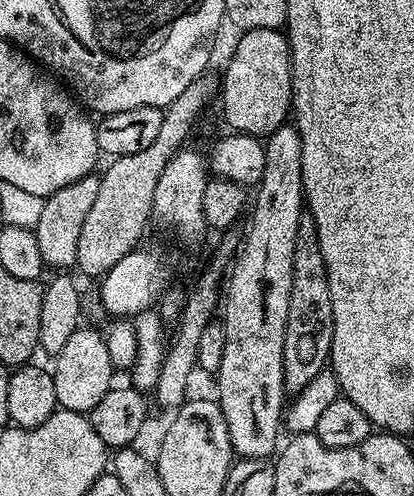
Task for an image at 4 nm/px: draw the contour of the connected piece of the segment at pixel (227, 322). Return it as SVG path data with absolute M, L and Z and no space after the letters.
M286 122L275 129L264 141L265 157L263 158L263 174L260 184L256 185L257 201L252 201L253 225L245 236L245 244L240 245L237 261L233 264L233 273L228 273L227 287L223 292L223 323L225 325L225 337L227 346L223 346L223 362L219 362L219 370L215 374L217 388L221 391L219 403L223 410L223 418L227 418L227 434L233 447L234 453L242 460L267 460L278 451L277 439L283 433L283 413L287 407L287 393L285 391L285 379L283 378L283 342L287 334L287 306L291 302L291 278L293 277L293 263L295 262L295 230L299 230L299 218L303 215L303 201L305 191L303 190L303 142L299 138L299 130L292 123Z

